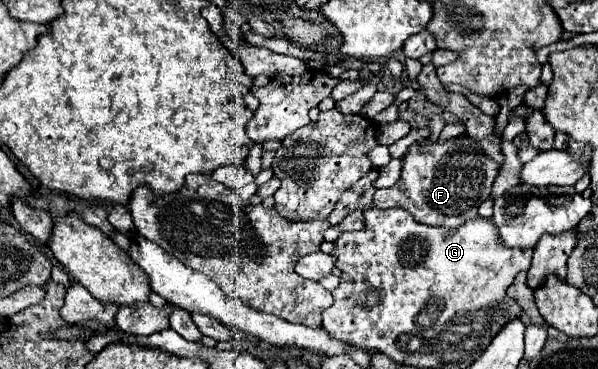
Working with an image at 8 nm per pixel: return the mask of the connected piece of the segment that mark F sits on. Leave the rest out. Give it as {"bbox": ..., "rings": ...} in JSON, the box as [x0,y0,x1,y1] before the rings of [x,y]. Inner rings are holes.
{"bbox":[373,138,499,228],"rings":[[[453,138],[443,144],[419,140],[409,146],[403,156],[401,178],[391,188],[375,190],[373,206],[403,208],[415,216],[417,222],[443,228],[459,228],[463,222],[477,216],[481,202],[491,198],[491,186],[499,172],[499,164],[491,160],[481,146],[469,138]]]}

